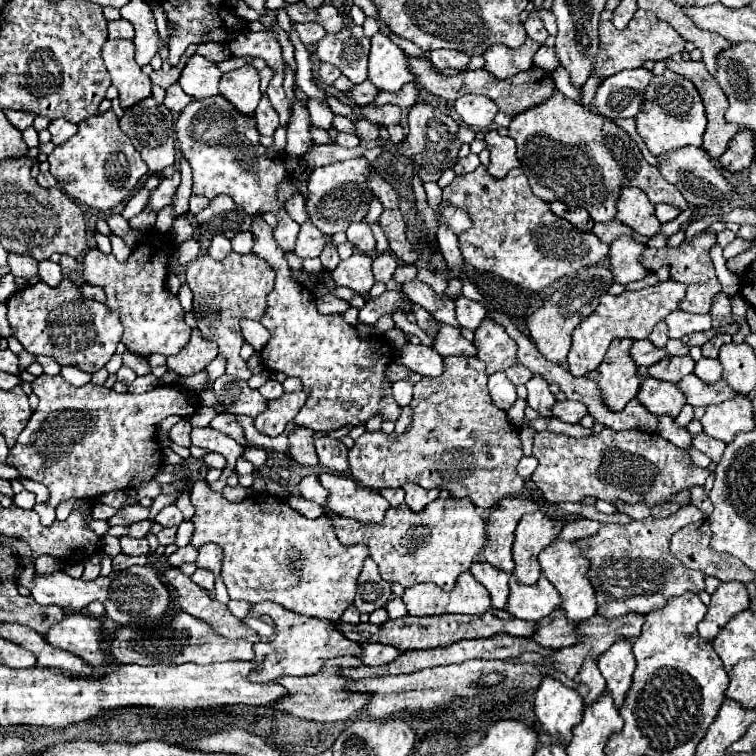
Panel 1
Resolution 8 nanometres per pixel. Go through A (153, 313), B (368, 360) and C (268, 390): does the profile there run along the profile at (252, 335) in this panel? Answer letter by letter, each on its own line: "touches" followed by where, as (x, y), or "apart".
A: apart
B: touches (269, 334)
C: apart

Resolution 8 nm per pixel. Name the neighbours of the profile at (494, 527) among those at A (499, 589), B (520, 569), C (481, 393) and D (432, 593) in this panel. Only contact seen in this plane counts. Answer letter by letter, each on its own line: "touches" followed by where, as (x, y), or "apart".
A: touches (496, 567)
B: touches (514, 536)
C: touches (502, 499)
D: apart

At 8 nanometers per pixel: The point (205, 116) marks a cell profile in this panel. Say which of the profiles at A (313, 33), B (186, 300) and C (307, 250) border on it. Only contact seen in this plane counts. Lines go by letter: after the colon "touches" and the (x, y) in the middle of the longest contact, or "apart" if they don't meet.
A: apart
B: apart
C: touches (296, 237)

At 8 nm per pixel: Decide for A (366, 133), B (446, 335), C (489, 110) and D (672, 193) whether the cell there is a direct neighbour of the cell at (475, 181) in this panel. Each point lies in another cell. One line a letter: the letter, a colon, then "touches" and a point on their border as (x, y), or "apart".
A: apart
B: apart
C: apart
D: touches (531, 187)

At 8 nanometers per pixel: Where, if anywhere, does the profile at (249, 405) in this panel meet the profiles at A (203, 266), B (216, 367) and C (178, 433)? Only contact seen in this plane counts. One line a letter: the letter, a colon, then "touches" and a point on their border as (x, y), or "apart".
A: touches (236, 376)
B: touches (218, 377)
C: apart

